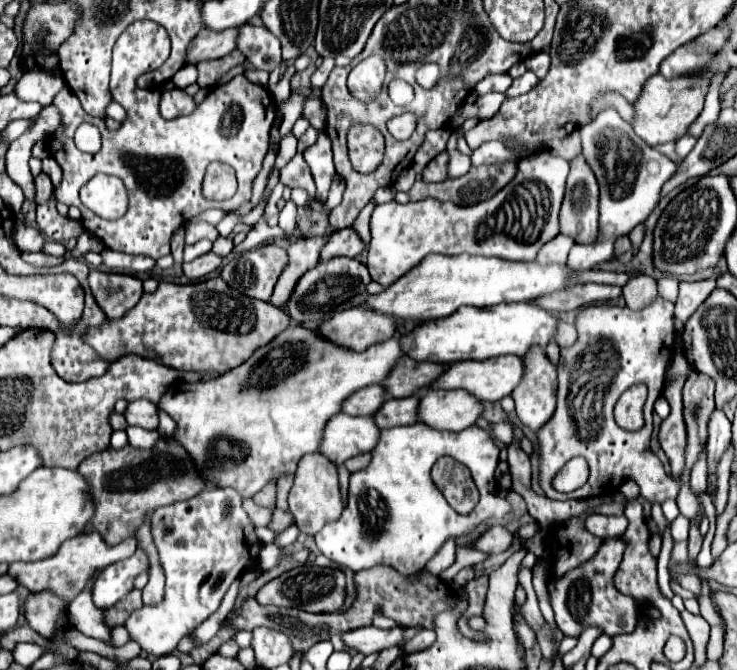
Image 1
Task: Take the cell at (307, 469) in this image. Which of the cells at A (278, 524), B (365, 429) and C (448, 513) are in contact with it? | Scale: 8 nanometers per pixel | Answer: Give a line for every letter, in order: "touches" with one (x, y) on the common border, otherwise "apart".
A: touches (292, 515)
B: touches (329, 457)
C: touches (332, 520)

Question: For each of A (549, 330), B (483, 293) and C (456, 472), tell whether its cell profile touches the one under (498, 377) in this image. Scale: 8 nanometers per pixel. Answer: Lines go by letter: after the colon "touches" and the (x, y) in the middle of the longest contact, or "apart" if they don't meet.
A: touches (488, 358)
B: apart
C: apart

